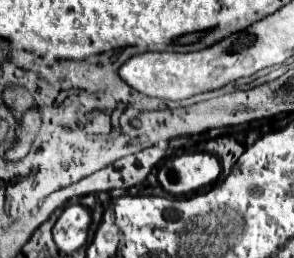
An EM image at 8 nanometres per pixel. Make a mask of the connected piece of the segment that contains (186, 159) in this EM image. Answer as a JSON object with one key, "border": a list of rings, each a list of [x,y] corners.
{"border":[[[196,152],[166,158],[158,170],[158,180],[166,192],[182,196],[216,182],[220,172],[220,160],[214,154]]]}

